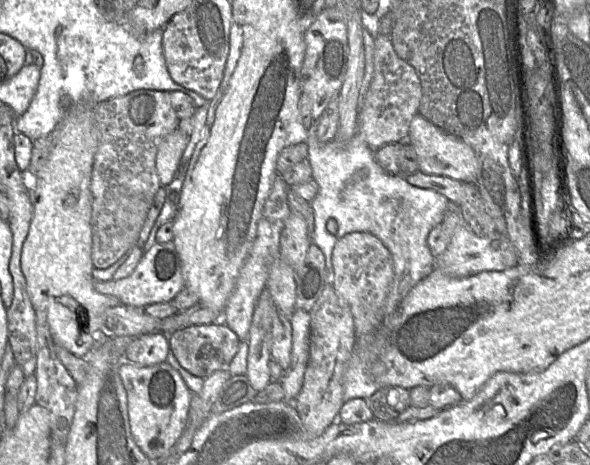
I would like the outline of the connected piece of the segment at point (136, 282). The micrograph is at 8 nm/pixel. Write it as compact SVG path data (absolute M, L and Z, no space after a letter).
M172 241L155 243L141 260L133 273L123 279L99 281L93 278L94 289L103 295L114 296L123 305L145 308L151 304L170 302L185 287L180 257Z

